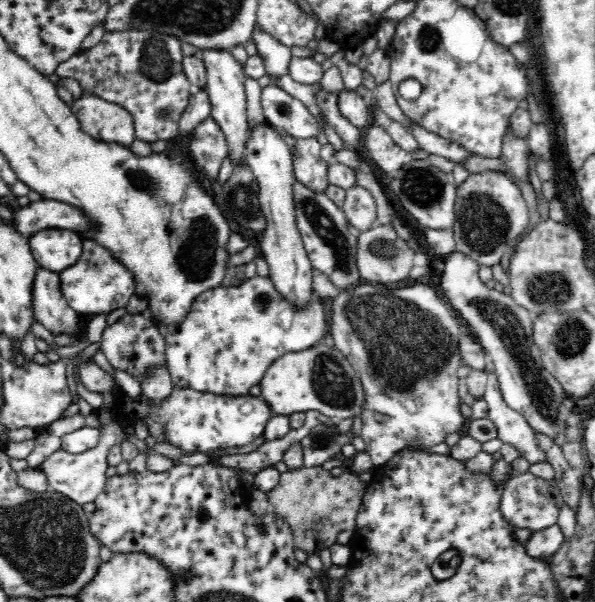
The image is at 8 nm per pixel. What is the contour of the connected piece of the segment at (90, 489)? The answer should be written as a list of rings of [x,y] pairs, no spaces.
[[[106,418],[106,425],[100,431],[98,443],[92,449],[84,450],[80,453],[70,453],[63,447],[50,454],[40,468],[49,478],[49,487],[64,494],[81,506],[84,503],[92,503],[98,497],[100,490],[107,480],[105,471],[109,467],[107,463],[108,452],[113,445],[119,445],[125,432],[122,425],[116,420]]]

